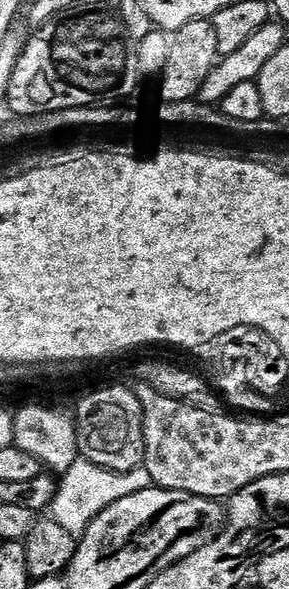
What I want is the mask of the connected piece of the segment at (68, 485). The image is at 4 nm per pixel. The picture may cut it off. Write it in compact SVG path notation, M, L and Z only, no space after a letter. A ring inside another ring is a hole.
M79 457L69 468L66 474L62 475L59 488L51 502L49 512L54 521L70 535L80 538L87 530L92 520L100 514L109 504L132 495L150 489L152 480L146 467L142 466L130 470L128 473L118 474L115 471L103 469L93 465L87 458Z

